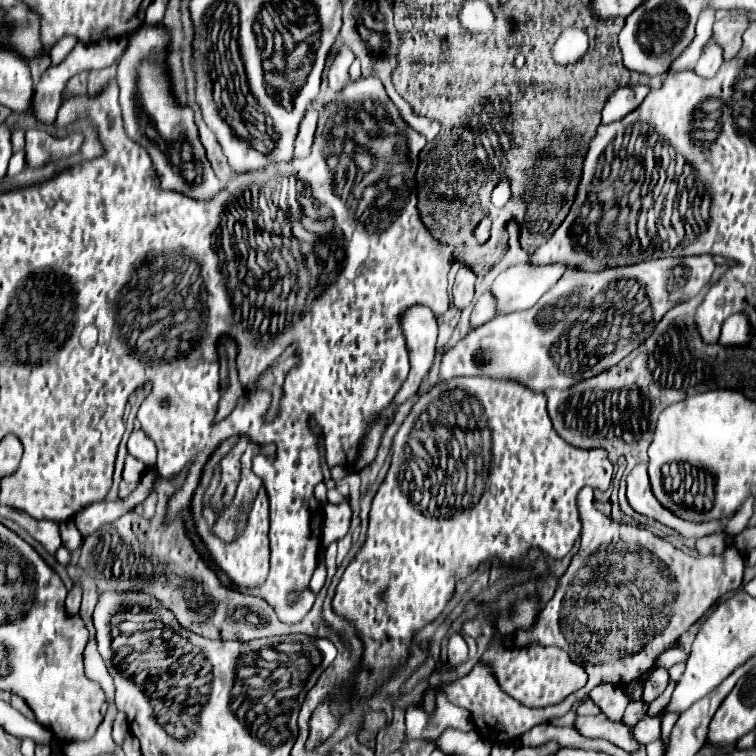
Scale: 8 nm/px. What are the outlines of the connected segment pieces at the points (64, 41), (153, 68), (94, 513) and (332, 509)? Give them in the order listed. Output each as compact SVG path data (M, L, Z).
M65 36L65 38L61 38L61 40L51 48L51 52L49 52L49 56L51 56L51 64L59 64L61 60L65 60L67 54L73 50L75 44L77 44L77 38L73 38L73 36Z
M163 24L143 26L129 40L117 64L117 82L121 88L119 104L123 110L125 130L149 152L163 188L181 192L193 200L211 200L223 186L207 160L193 110L187 104L179 104L173 94L171 78L167 74L167 48L169 28Z
M101 500L101 502L93 502L93 504L87 504L85 508L81 508L77 514L75 514L75 524L79 528L79 532L85 536L89 536L91 532L95 532L97 528L105 526L105 524L111 524L115 522L119 516L123 516L127 512L127 506L123 500L117 500L117 502L107 502L107 500Z
M349 502L343 504L325 504L325 522L321 530L321 544L327 546L339 538L343 538L349 530L351 508Z

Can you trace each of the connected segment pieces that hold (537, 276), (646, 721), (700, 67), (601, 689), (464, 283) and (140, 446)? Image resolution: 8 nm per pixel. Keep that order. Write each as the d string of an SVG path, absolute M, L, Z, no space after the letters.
M529 262L507 268L495 278L491 288L491 296L497 302L497 314L531 308L531 304L535 304L535 300L539 300L563 272L563 266L531 266Z
M645 716L637 726L635 726L635 738L643 744L649 744L661 736L661 718L651 718Z
M709 40L695 66L695 72L699 72L699 76L703 76L703 78L711 78L711 76L715 76L715 72L719 70L721 64L723 64L723 48L719 46L719 42Z
M605 682L605 684L595 686L589 696L603 710L603 714L607 714L607 718L611 718L611 720L621 720L623 718L623 692L621 692L621 686Z
M463 266L453 282L453 302L459 302L461 306L469 304L473 300L473 284L475 284L475 274Z
M135 432L129 436L129 442L127 442L127 450L133 458L141 460L145 466L153 466L155 464L155 444L143 434L143 432Z

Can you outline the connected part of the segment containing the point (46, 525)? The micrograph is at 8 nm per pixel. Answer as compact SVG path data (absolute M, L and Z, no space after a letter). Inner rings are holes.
M27 516L27 532L29 532L37 542L41 542L51 554L55 554L55 550L57 550L59 544L61 544L59 524L51 522L51 520L35 520L35 518Z

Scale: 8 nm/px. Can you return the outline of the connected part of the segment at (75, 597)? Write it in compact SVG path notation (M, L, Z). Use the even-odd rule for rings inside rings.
M73 584L73 590L67 594L67 600L65 600L67 616L79 614L79 604L81 604L81 586L79 584Z

